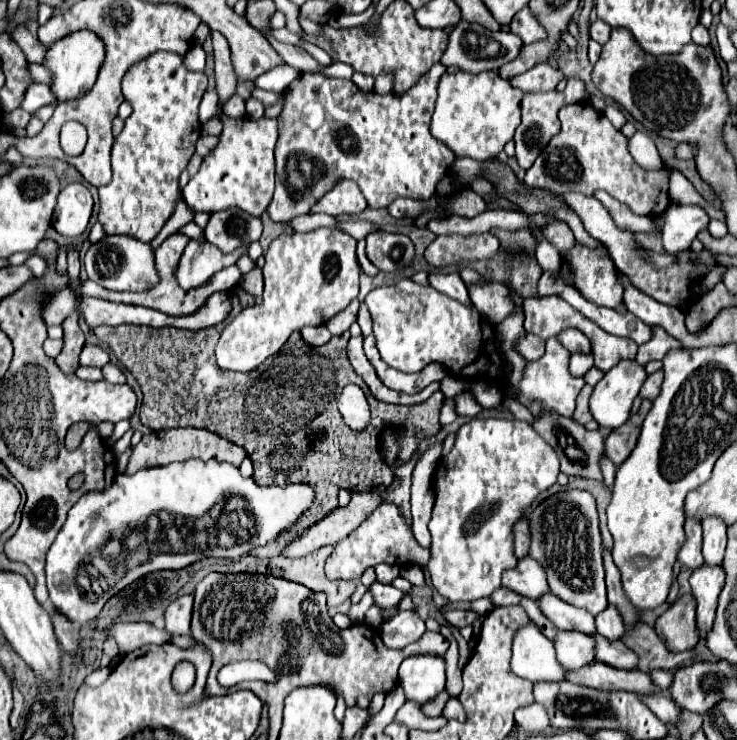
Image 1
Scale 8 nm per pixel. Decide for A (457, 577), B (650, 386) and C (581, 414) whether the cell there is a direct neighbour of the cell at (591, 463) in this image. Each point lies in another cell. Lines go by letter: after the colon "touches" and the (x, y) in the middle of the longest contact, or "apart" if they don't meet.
A: touches (548, 445)
B: apart
C: touches (576, 421)

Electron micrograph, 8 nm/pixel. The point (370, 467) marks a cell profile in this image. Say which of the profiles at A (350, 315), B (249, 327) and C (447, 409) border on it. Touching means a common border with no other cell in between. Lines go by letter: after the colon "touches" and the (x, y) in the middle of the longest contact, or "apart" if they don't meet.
A: touches (339, 334)
B: touches (226, 370)
C: touches (439, 414)

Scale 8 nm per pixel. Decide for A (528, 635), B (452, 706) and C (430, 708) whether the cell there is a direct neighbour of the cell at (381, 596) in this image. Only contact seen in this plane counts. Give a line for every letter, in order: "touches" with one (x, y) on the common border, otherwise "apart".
A: apart
B: apart
C: apart

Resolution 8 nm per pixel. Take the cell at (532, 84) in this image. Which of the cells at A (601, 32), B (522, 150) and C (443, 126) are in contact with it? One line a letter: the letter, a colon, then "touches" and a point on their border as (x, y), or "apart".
A: apart
B: touches (539, 91)
C: touches (514, 87)

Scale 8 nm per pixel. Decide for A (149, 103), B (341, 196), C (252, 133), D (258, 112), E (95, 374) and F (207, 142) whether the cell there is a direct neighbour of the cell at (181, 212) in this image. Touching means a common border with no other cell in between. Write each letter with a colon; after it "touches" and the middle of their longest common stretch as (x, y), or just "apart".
A: touches (166, 222)
B: apart
C: touches (186, 206)
D: apart
E: apart
F: apart

